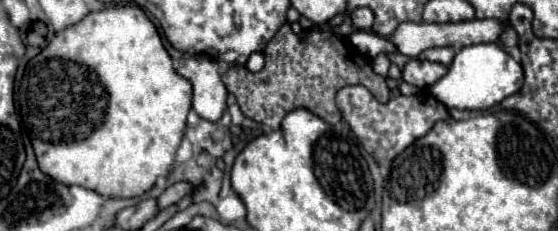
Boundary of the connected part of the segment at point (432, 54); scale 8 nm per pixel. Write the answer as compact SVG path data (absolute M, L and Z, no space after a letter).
M443 46L443 48L429 48L429 50L423 50L419 54L421 60L431 60L431 62L439 62L439 64L445 64L449 66L451 60L455 56L455 50L449 48L449 46Z

